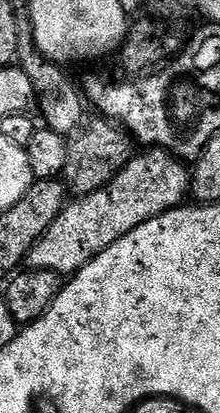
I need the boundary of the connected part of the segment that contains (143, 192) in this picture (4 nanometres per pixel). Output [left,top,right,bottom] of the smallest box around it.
[28,148,192,278]

